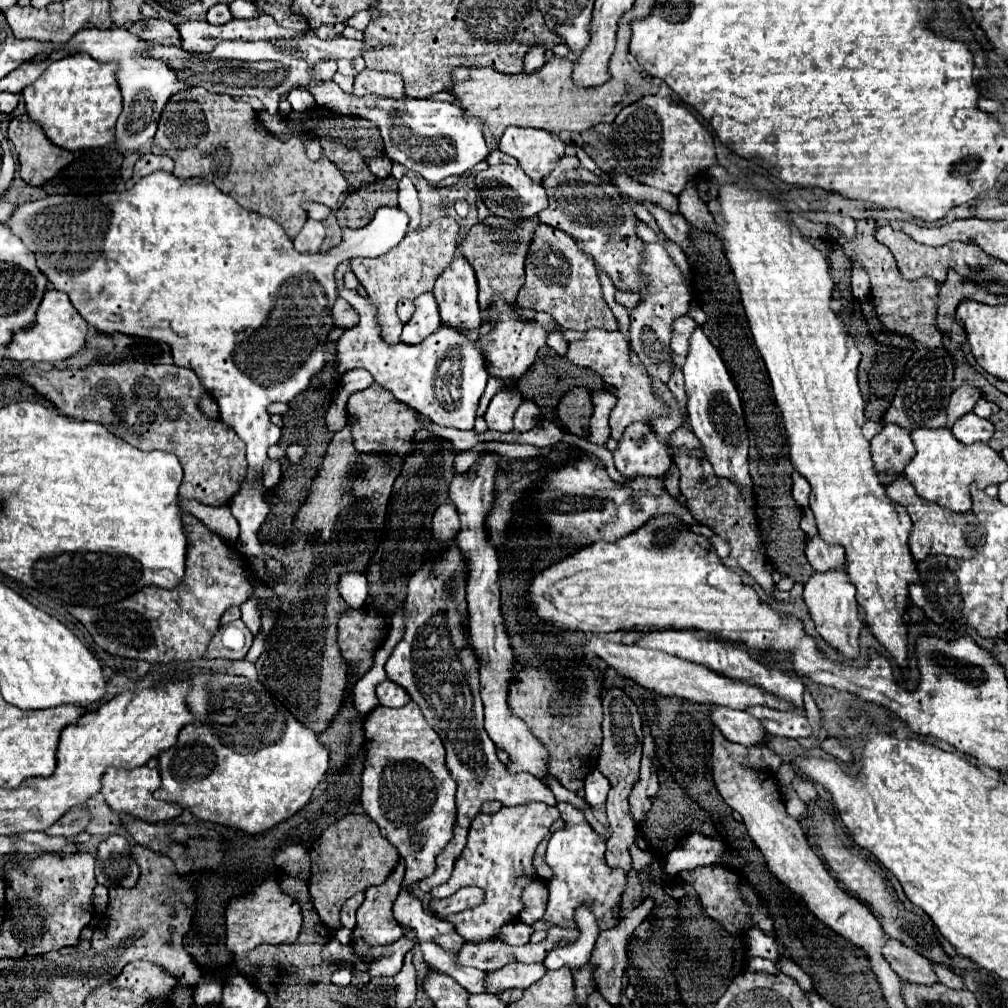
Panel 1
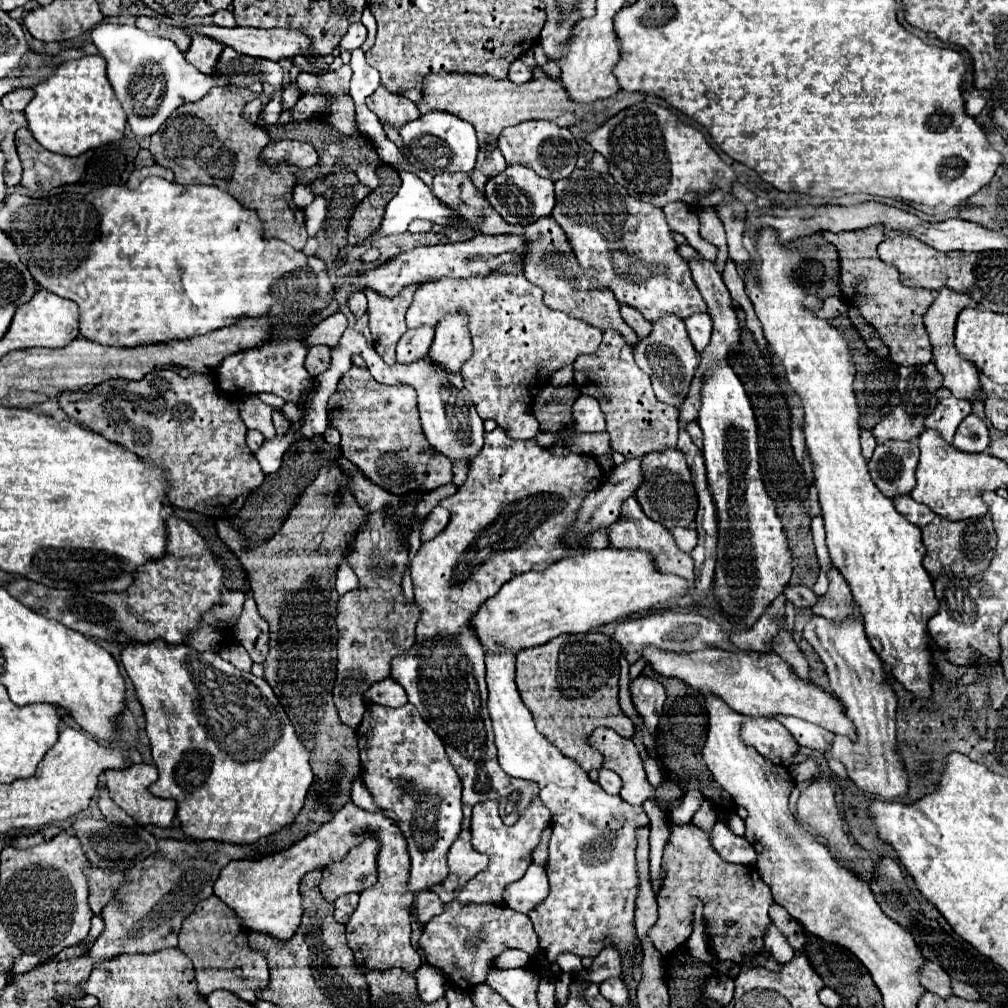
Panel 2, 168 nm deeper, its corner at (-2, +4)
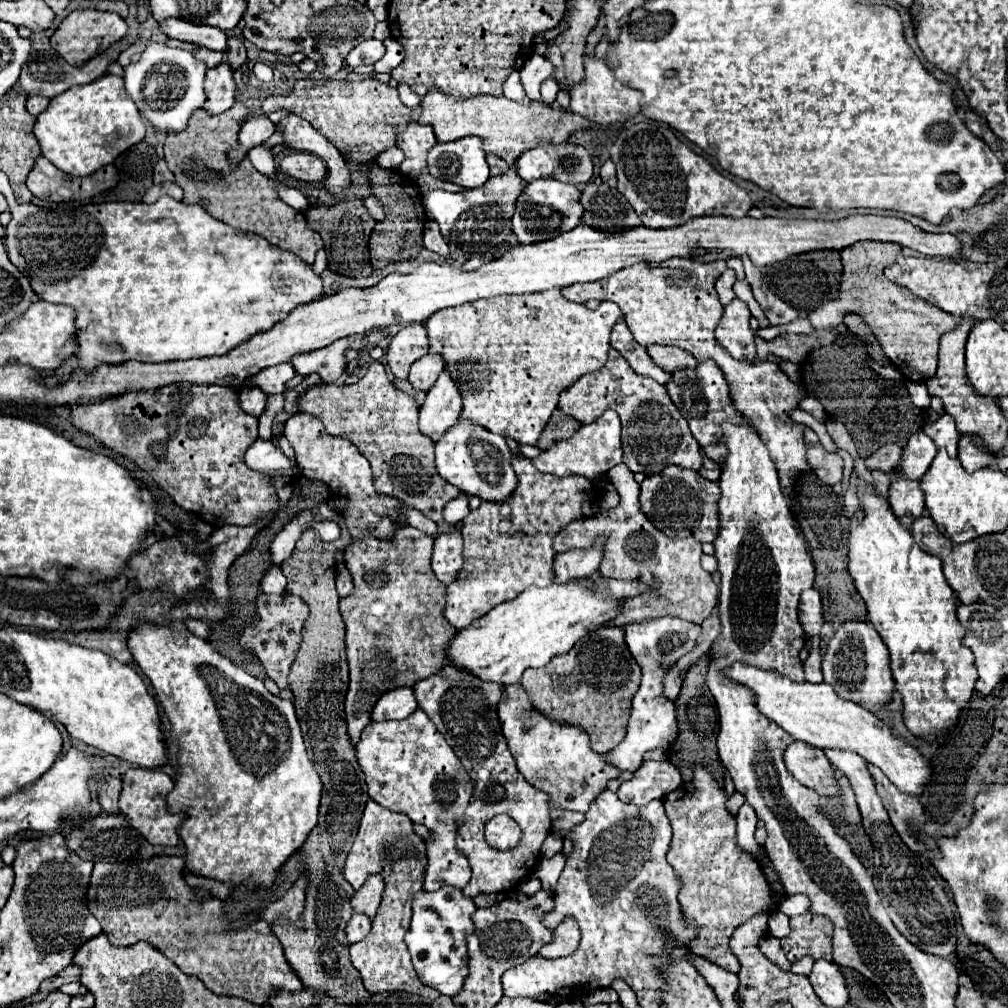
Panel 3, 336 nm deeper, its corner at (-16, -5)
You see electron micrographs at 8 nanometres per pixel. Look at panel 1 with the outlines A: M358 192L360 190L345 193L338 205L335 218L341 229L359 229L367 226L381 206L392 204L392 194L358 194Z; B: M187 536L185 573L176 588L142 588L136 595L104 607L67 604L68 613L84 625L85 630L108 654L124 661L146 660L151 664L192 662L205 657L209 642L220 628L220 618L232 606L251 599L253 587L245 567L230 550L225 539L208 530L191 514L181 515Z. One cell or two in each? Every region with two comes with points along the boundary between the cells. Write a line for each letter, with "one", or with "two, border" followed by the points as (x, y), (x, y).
A: one
B: one

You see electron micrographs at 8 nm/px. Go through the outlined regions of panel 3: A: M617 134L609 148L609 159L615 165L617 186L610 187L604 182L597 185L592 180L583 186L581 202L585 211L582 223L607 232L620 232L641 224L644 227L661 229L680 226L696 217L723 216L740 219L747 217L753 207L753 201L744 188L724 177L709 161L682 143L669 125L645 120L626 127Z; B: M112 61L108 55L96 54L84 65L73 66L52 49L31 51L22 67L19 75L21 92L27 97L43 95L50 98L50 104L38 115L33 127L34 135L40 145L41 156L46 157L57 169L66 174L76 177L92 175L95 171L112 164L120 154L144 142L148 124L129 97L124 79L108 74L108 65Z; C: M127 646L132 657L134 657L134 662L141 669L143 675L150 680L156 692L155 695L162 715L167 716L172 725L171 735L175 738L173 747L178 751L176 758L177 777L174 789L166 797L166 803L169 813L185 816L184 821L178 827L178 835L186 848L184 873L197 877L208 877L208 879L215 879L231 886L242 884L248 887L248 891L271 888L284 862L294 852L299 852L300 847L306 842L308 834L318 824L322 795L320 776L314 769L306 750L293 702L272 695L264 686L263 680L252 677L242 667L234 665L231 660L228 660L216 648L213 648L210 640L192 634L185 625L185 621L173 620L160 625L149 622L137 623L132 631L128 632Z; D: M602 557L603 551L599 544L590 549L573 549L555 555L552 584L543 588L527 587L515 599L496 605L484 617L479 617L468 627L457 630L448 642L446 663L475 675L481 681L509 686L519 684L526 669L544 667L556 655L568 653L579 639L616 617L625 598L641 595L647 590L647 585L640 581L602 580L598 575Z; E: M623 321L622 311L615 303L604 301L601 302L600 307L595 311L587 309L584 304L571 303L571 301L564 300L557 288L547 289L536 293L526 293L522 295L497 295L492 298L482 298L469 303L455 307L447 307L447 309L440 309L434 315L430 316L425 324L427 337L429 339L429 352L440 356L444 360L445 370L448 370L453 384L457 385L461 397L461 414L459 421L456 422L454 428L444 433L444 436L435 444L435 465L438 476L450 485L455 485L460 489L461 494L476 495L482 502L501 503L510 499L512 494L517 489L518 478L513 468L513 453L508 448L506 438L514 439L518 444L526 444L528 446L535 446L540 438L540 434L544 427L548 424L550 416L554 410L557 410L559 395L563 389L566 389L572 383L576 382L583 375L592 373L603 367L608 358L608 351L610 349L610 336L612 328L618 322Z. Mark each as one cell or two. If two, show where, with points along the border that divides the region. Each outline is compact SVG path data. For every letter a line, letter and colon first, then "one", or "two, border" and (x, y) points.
A: two, border (617, 186), (617, 189), (626, 198), (641, 223)
B: two, border (107, 74), (84, 84), (70, 86), (50, 100)
C: one
D: two, border (597, 575), (569, 582), (552, 582)
E: two, border (460, 418), (481, 425), (489, 432), (501, 434), (505, 438)

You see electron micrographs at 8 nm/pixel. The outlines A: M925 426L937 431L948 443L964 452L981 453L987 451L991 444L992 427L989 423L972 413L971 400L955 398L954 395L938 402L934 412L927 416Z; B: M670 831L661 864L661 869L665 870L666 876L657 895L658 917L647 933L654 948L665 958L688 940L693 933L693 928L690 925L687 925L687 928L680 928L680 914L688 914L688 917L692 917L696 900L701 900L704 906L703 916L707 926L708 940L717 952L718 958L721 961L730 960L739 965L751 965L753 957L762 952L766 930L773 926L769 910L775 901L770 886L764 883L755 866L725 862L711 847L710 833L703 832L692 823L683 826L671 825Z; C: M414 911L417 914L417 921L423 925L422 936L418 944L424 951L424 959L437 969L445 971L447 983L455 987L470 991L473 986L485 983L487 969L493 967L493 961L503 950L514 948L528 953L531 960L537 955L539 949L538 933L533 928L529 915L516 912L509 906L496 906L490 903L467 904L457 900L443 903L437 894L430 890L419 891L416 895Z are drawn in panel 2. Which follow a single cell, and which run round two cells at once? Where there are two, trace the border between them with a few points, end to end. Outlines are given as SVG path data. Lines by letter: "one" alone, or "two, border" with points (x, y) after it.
A: two, border (971, 413), (957, 426), (951, 440), (952, 442)
B: one
C: two, border (443, 903), (441, 911), (423, 925)

